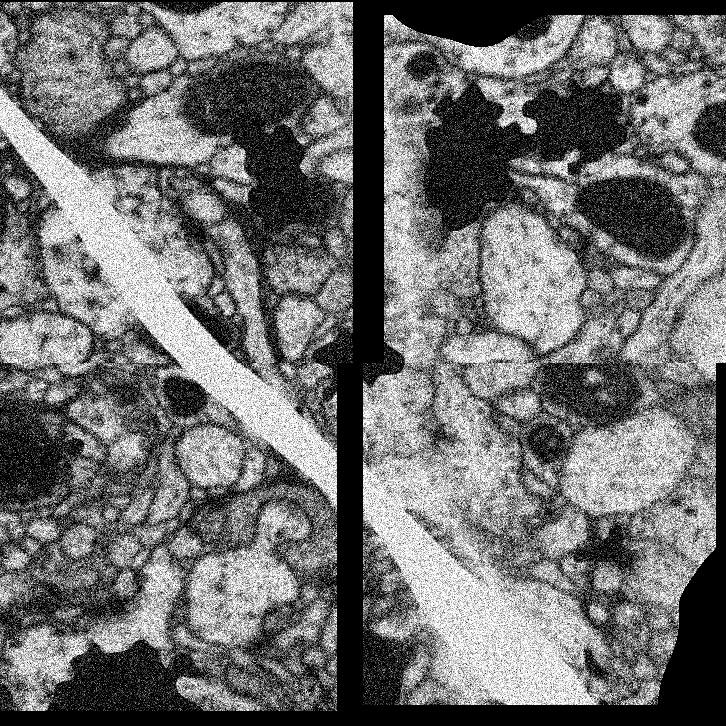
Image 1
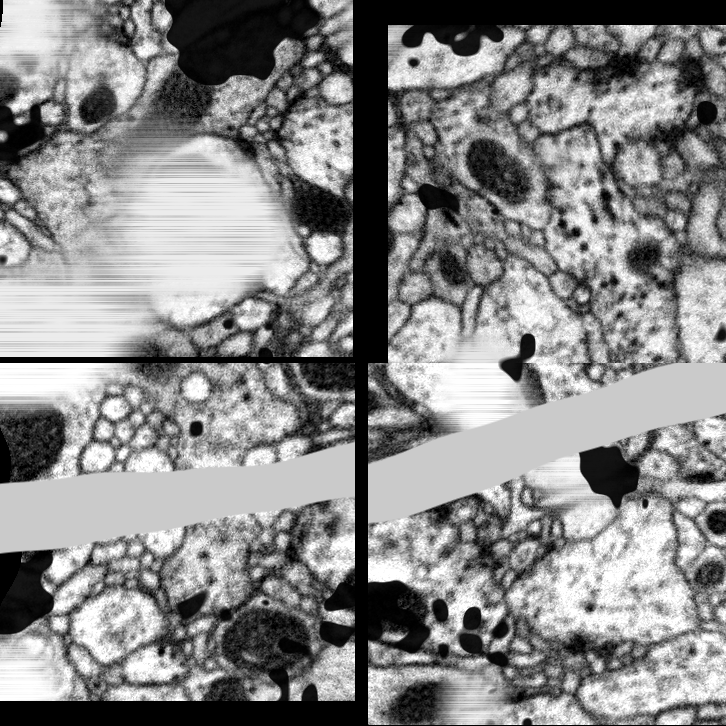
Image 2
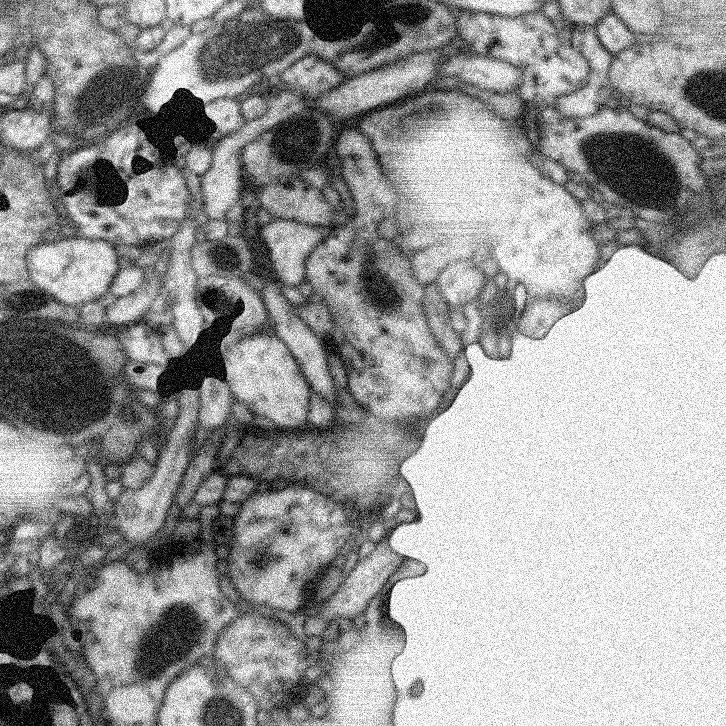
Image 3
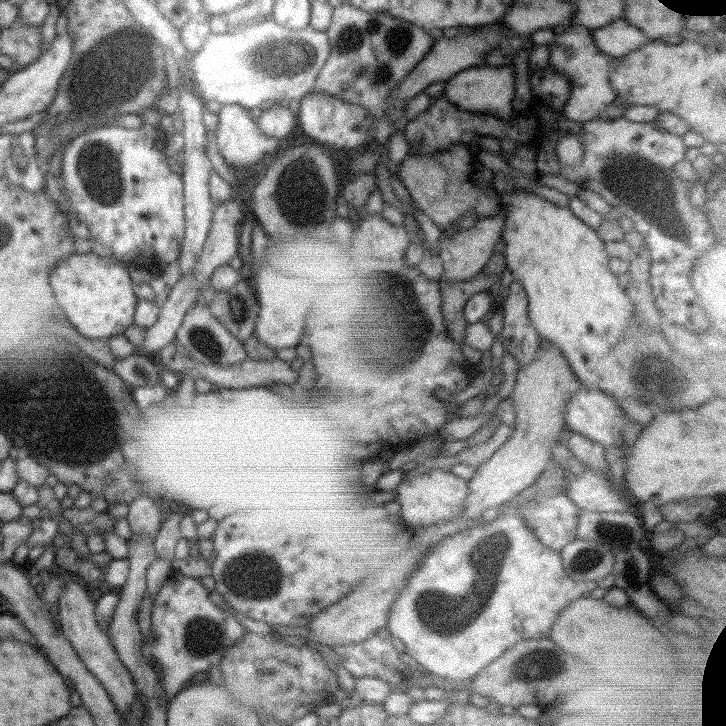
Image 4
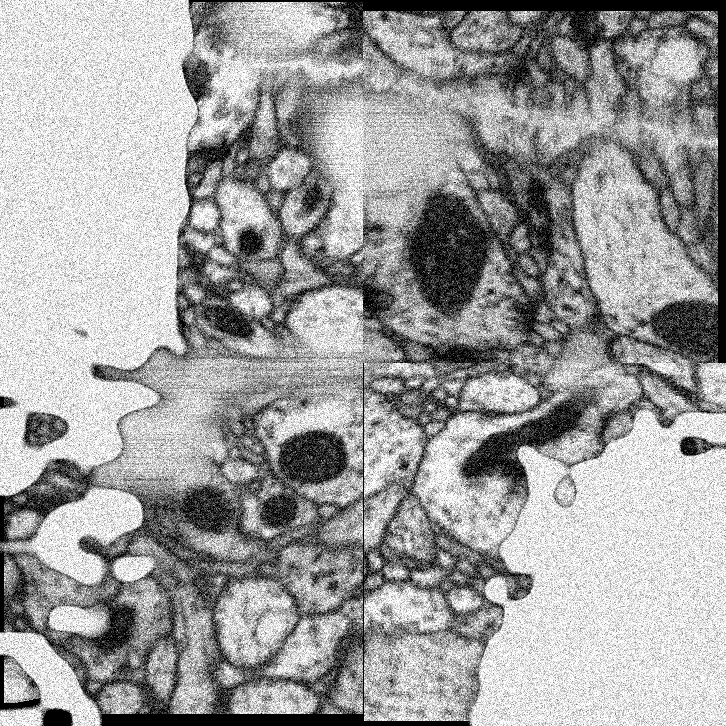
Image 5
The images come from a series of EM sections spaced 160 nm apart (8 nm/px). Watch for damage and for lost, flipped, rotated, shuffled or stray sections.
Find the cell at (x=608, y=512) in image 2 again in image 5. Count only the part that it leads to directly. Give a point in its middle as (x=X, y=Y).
(x=506, y=392)

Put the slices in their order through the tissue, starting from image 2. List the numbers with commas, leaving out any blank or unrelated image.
2, 5, 4, 3, 1

